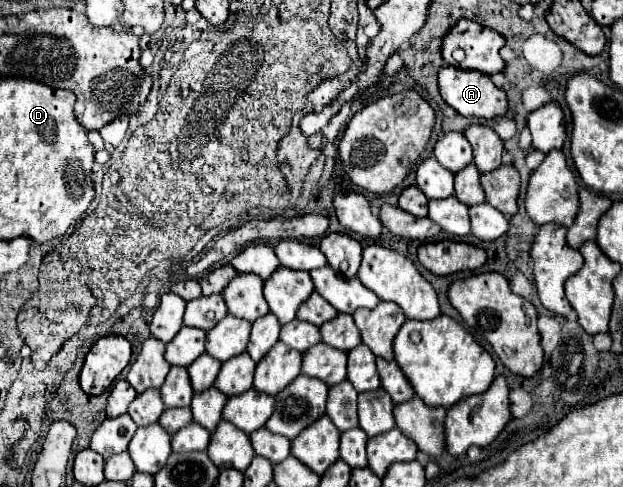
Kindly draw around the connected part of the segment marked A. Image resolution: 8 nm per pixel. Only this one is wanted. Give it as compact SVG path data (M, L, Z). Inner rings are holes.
M445 66L439 70L439 90L443 100L455 108L461 116L477 116L477 118L497 118L505 116L509 110L507 94L491 82L489 74L481 74L479 70L461 70L453 66Z

